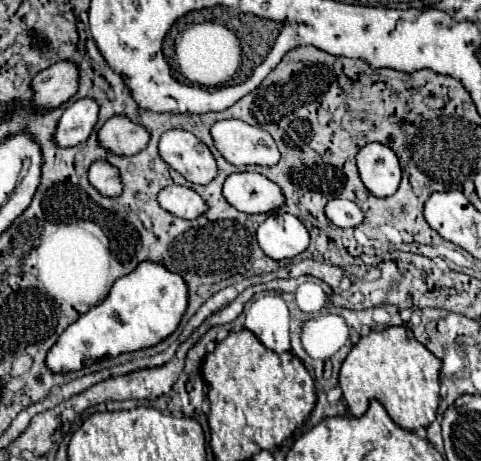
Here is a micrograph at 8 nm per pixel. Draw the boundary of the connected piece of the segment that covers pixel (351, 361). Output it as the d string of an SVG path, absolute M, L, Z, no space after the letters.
M389 326L381 332L369 332L351 348L341 366L339 386L351 414L363 416L369 400L377 398L397 426L415 432L435 420L439 406L439 366L441 360L417 342L409 328Z

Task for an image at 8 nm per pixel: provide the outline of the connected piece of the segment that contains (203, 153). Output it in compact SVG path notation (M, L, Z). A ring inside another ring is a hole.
M167 130L159 140L159 154L191 184L209 184L217 174L209 148L187 130Z

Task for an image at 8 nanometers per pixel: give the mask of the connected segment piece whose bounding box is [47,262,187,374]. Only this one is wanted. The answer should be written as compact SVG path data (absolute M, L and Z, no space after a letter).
M141 262L135 272L119 278L107 298L81 314L47 352L47 368L55 374L77 372L105 356L119 356L151 348L165 340L181 322L187 308L187 284L179 274L155 262Z

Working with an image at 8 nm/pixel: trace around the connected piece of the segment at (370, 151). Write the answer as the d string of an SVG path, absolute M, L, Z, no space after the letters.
M367 144L357 152L357 168L365 188L379 198L395 194L401 168L395 152L383 144Z

